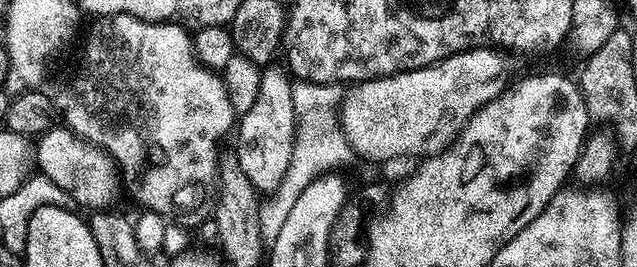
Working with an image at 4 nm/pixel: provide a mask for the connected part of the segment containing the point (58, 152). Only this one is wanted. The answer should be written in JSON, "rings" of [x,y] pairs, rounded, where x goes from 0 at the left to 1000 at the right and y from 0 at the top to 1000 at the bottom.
{"rings":[[[105,476],[78,479],[60,513],[53,543],[53,618],[61,659],[97,700],[121,772],[140,768],[144,790],[174,787],[188,708],[192,723],[192,652],[174,581]]]}

